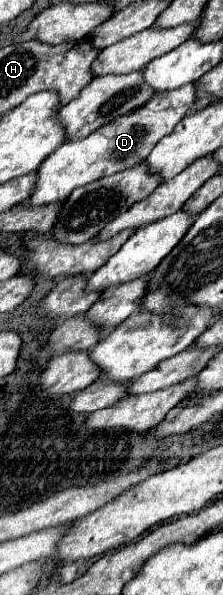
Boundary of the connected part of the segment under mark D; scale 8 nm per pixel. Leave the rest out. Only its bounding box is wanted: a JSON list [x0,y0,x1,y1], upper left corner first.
[29,82,197,206]

